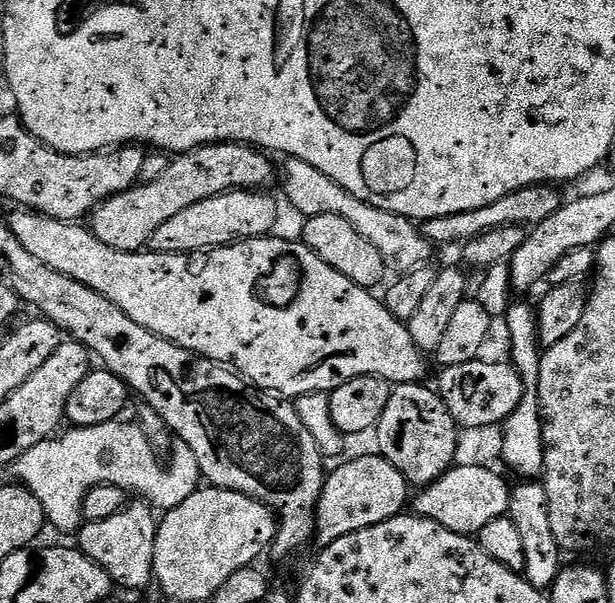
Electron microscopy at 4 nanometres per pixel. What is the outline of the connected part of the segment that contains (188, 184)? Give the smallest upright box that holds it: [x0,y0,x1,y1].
[88,140,276,252]

